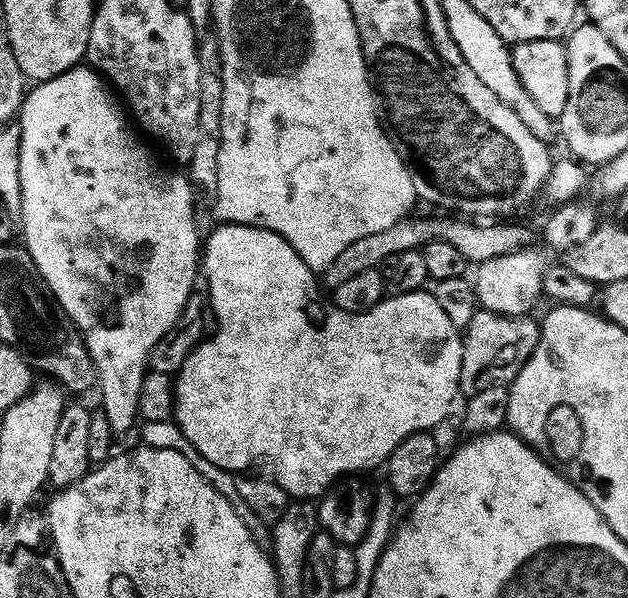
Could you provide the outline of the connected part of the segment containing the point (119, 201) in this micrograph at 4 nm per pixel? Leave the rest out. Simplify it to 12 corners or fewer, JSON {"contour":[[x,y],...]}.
{"contour":[[88,66],[21,104],[23,246],[110,429],[191,294],[193,193]]}

